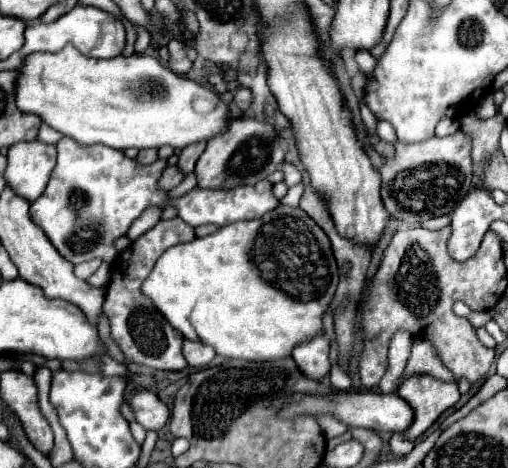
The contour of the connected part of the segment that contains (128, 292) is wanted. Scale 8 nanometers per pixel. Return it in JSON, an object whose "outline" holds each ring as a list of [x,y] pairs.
{"outline":[[[182,218],[160,220],[154,228],[150,228],[146,234],[136,238],[126,250],[122,250],[110,264],[110,284],[104,298],[104,314],[110,320],[112,338],[116,340],[124,356],[134,364],[148,366],[154,370],[182,370],[188,366],[182,356],[184,336],[174,330],[154,306],[154,302],[146,298],[146,294],[142,292],[142,282],[148,278],[164,250],[174,244],[190,242],[192,238],[196,238],[194,228],[182,222]]]}

